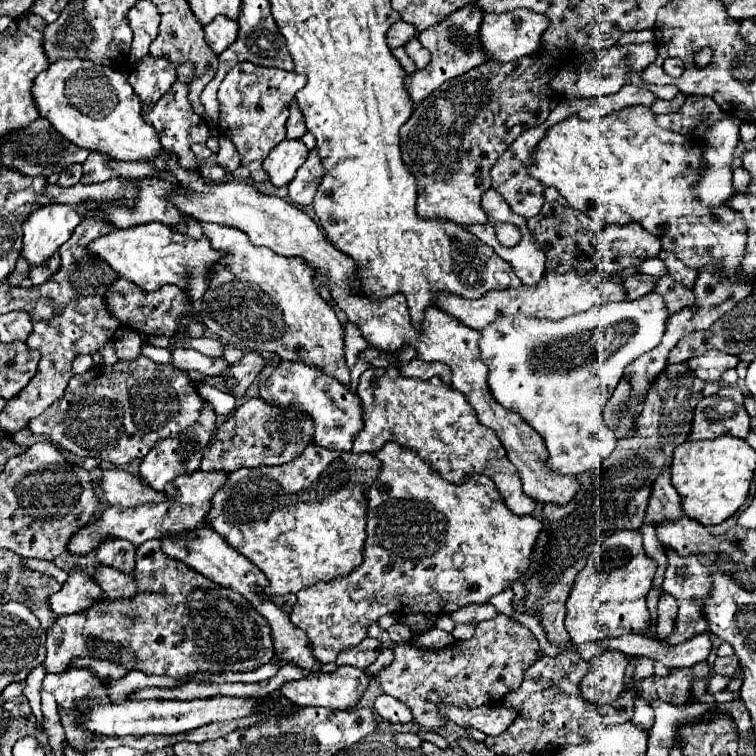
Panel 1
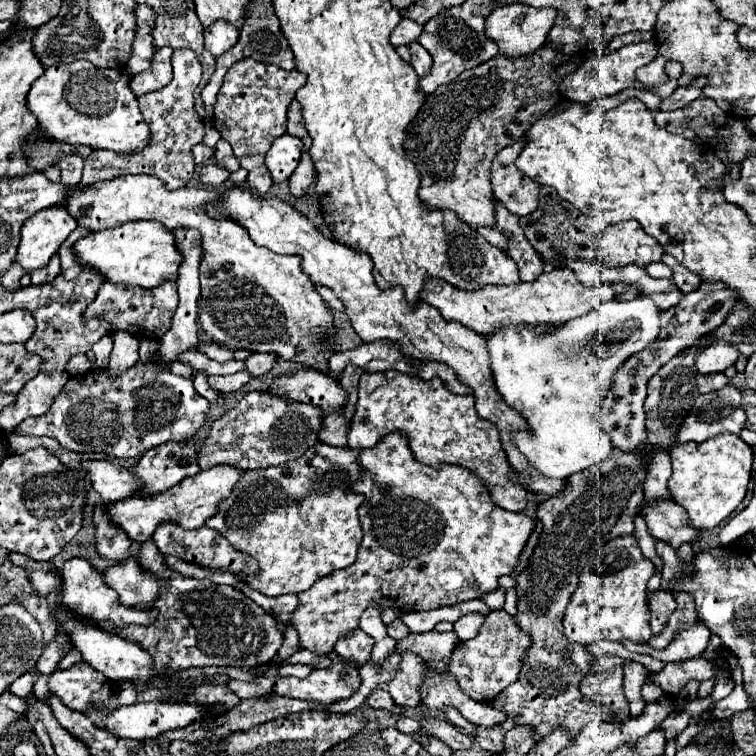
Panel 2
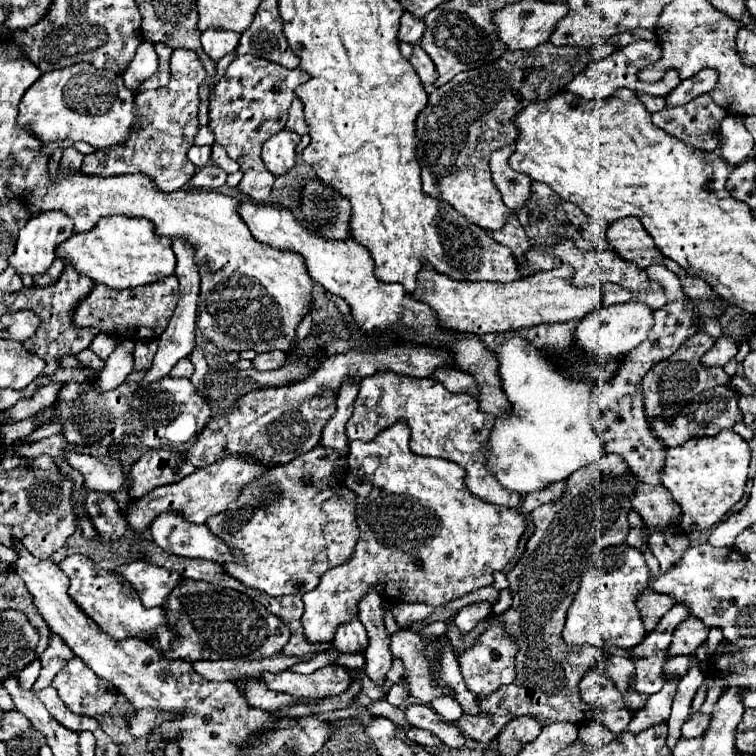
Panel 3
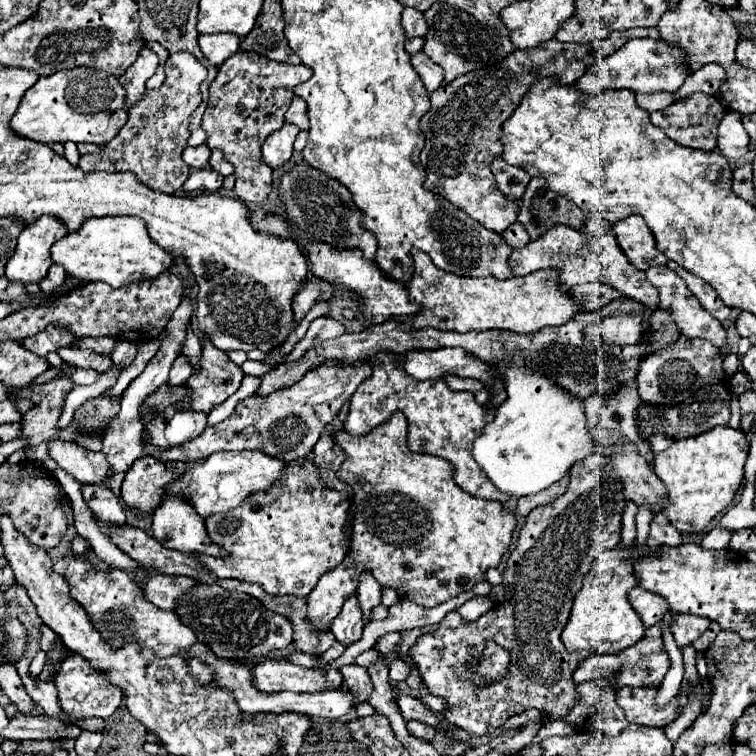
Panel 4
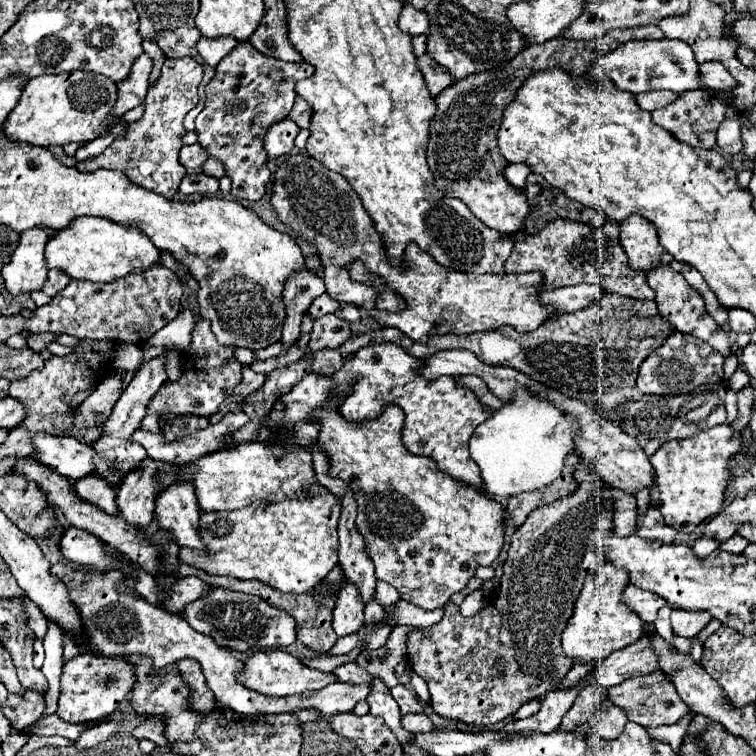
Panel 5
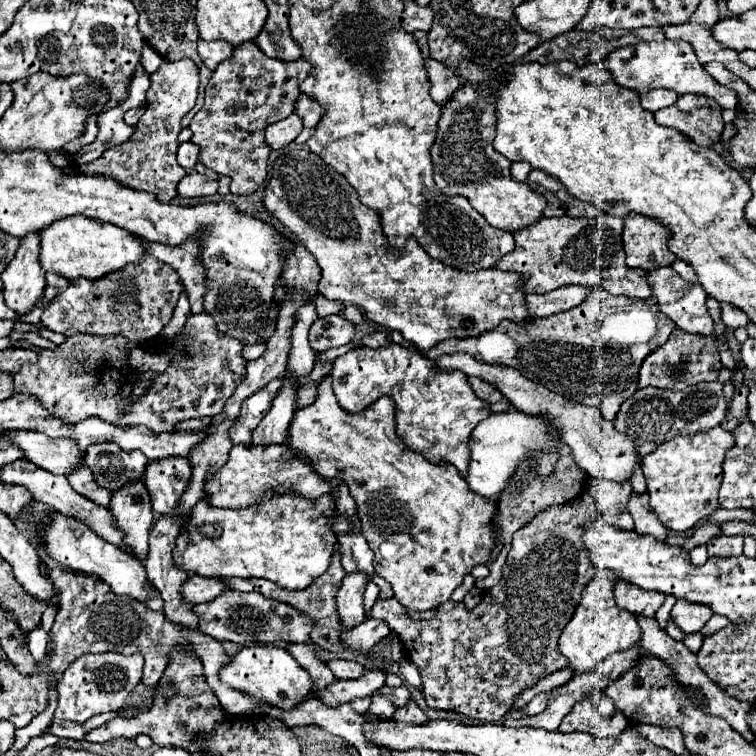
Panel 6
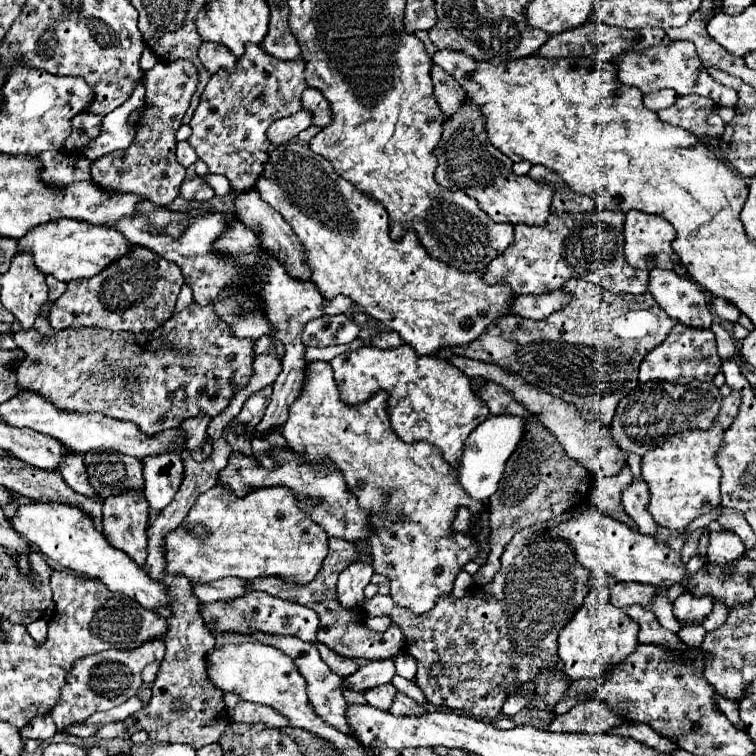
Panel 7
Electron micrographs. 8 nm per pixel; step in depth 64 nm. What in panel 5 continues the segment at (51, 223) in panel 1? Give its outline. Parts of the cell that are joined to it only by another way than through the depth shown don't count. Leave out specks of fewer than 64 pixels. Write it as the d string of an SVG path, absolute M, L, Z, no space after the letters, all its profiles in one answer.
M32 228L32 232L20 236L18 248L2 268L2 278L10 296L42 290L48 272L44 264L44 244L48 242L48 236L52 236L52 230L46 228Z

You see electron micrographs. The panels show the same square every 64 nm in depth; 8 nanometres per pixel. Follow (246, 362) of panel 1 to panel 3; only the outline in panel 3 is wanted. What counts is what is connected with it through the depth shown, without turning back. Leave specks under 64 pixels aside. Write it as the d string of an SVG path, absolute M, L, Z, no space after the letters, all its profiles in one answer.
M274 350L274 352L266 352L266 354L258 354L252 364L256 370L276 370L280 368L282 364L286 364L290 356L286 352L280 352L280 350Z

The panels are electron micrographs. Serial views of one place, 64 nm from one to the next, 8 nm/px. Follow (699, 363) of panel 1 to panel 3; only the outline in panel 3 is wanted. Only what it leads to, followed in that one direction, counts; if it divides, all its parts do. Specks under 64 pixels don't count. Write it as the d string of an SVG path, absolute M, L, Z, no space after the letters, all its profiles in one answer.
M720 336L716 340L714 348L704 354L704 364L708 364L708 366L712 366L712 364L724 366L728 360L732 360L736 356L736 352L738 352L738 344L728 336Z

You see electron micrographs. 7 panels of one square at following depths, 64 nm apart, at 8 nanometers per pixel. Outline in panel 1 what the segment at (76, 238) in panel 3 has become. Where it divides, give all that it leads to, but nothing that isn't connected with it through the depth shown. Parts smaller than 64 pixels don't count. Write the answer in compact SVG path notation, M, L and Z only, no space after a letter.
M148 222L124 230L112 230L110 234L100 236L90 244L86 244L86 250L98 260L106 262L118 274L118 278L126 278L148 292L164 284L176 284L180 288L192 288L194 300L198 300L208 288L206 282L208 268L216 260L220 260L220 256L224 256L222 252L210 248L206 236L202 236L200 240L192 240L176 232L176 228L160 222Z

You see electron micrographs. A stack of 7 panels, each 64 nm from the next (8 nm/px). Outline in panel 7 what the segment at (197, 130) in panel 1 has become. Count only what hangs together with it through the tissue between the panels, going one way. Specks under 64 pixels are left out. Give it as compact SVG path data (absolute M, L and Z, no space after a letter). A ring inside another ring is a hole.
M178 60L174 64L156 62L156 66L142 76L146 88L146 106L142 118L136 124L134 142L120 152L112 152L92 162L94 182L110 188L114 192L130 192L144 196L154 204L168 206L178 194L184 180L186 168L176 162L176 132L182 126L184 114L190 106L190 98L198 84L198 72L188 60ZM124 156L124 160L120 160Z

